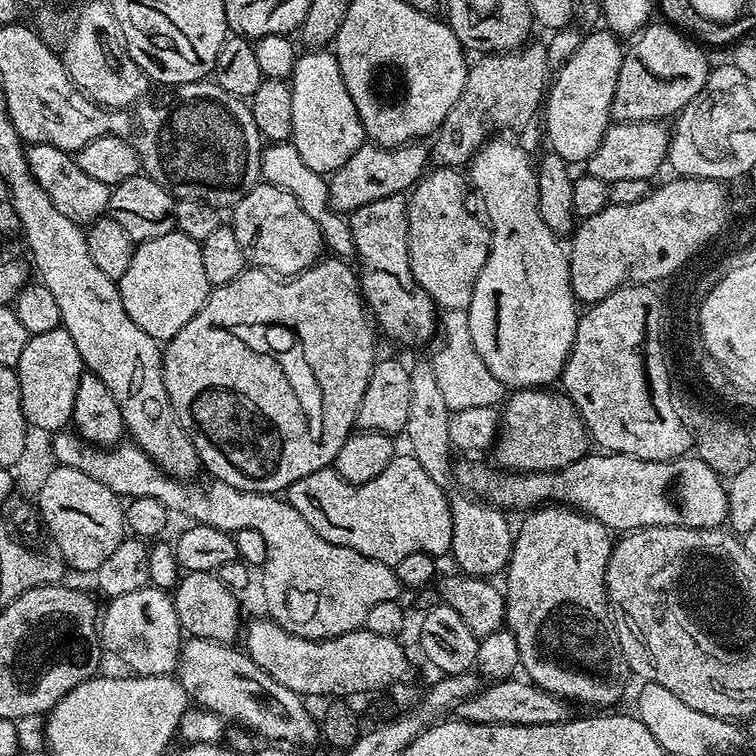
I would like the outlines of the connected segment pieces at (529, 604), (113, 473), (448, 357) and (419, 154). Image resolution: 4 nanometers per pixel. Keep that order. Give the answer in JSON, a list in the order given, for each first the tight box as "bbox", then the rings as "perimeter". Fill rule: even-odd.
[{"bbox":[503,506,630,710],"perimeter":[[[541,506],[529,511],[528,516],[517,527],[514,532],[515,540],[512,546],[512,556],[508,560],[506,575],[508,574],[508,585],[503,585],[504,610],[506,613],[506,627],[508,631],[518,638],[518,654],[520,655],[520,667],[523,675],[531,680],[542,690],[546,690],[555,696],[561,696],[563,700],[580,704],[593,704],[593,709],[608,710],[611,704],[620,700],[624,692],[624,683],[630,680],[628,663],[622,654],[622,646],[618,642],[616,624],[612,620],[612,609],[608,606],[608,588],[604,584],[608,559],[612,553],[614,543],[613,533],[602,522],[598,522],[594,516],[585,516],[583,512],[567,506]]]},{"bbox":[51,430,402,640],"perimeter":[[[61,430],[51,437],[52,440],[52,456],[57,465],[65,464],[74,470],[82,470],[82,474],[90,474],[90,478],[95,478],[97,482],[102,482],[102,486],[110,486],[110,490],[114,490],[117,496],[121,498],[131,498],[137,496],[138,498],[158,498],[158,502],[162,502],[162,506],[166,506],[169,513],[176,514],[181,512],[184,516],[189,516],[189,521],[197,524],[209,524],[223,532],[230,532],[235,534],[238,530],[249,528],[250,530],[258,530],[258,534],[262,534],[262,538],[266,541],[266,562],[262,569],[264,575],[264,604],[268,607],[267,615],[276,621],[278,626],[282,626],[286,630],[290,630],[290,634],[298,634],[307,640],[329,640],[330,638],[338,638],[342,634],[350,634],[351,632],[358,632],[364,628],[366,622],[366,614],[370,614],[370,610],[374,610],[374,606],[378,606],[378,602],[390,602],[391,600],[400,600],[402,594],[402,585],[400,579],[396,577],[396,570],[393,565],[383,564],[377,560],[366,558],[362,554],[358,554],[358,550],[350,550],[346,546],[338,546],[334,542],[326,542],[326,538],[322,538],[322,534],[318,534],[314,530],[314,526],[310,526],[310,522],[306,522],[306,518],[302,518],[302,514],[298,514],[298,510],[294,510],[294,506],[290,506],[287,499],[281,498],[276,494],[269,494],[267,492],[239,492],[234,486],[226,486],[226,482],[221,480],[209,479],[208,484],[192,484],[196,482],[189,482],[188,480],[177,480],[174,476],[167,476],[155,464],[146,453],[134,443],[121,442],[115,446],[97,446],[83,440],[75,431]]]},{"bbox":[430,308,505,413],"perimeter":[[[450,308],[439,313],[438,339],[435,344],[436,349],[430,354],[430,361],[434,368],[435,380],[442,390],[443,400],[451,413],[470,410],[470,406],[494,408],[505,399],[504,384],[498,382],[498,378],[494,378],[490,370],[486,370],[486,362],[482,362],[478,350],[474,350],[474,338],[470,338],[470,322],[465,309]]]},{"bbox":[328,142,430,214],"perimeter":[[[365,142],[337,172],[331,173],[328,189],[332,209],[341,214],[351,214],[362,206],[370,206],[370,202],[378,202],[378,198],[407,193],[425,175],[429,164],[430,148],[427,143],[409,142],[396,148],[382,148]]]}]

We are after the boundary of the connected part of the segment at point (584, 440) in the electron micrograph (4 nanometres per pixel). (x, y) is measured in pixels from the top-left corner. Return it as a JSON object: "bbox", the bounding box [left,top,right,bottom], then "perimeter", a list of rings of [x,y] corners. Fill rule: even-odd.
{"bbox":[495,388,590,472],"perimeter":[[[518,388],[503,401],[495,452],[495,463],[504,470],[557,472],[589,455],[590,437],[574,402],[563,391]]]}

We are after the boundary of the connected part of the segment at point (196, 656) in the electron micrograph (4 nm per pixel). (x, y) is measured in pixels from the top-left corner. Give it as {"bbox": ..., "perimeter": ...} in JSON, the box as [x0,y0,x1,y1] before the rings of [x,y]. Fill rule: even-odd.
{"bbox":[175,636,321,746],"perimeter":[[[197,636],[185,639],[180,646],[180,660],[176,663],[175,679],[179,680],[182,690],[186,690],[189,701],[205,712],[212,712],[225,721],[234,720],[238,724],[246,724],[256,732],[265,736],[265,741],[279,742],[284,746],[296,744],[312,744],[321,739],[317,717],[308,713],[305,701],[294,690],[286,690],[282,682],[274,682],[258,662],[254,662],[248,653],[232,644],[219,644]]]}

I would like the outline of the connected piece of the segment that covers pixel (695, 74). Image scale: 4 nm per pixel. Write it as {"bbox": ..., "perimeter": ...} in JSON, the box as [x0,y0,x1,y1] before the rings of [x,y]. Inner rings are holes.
{"bbox":[613,22,710,121],"perimeter":[[[667,22],[659,23],[649,23],[627,45],[622,70],[618,70],[618,86],[614,90],[613,121],[667,121],[667,116],[675,117],[706,86],[710,63],[704,57],[705,49],[679,28]]]}

